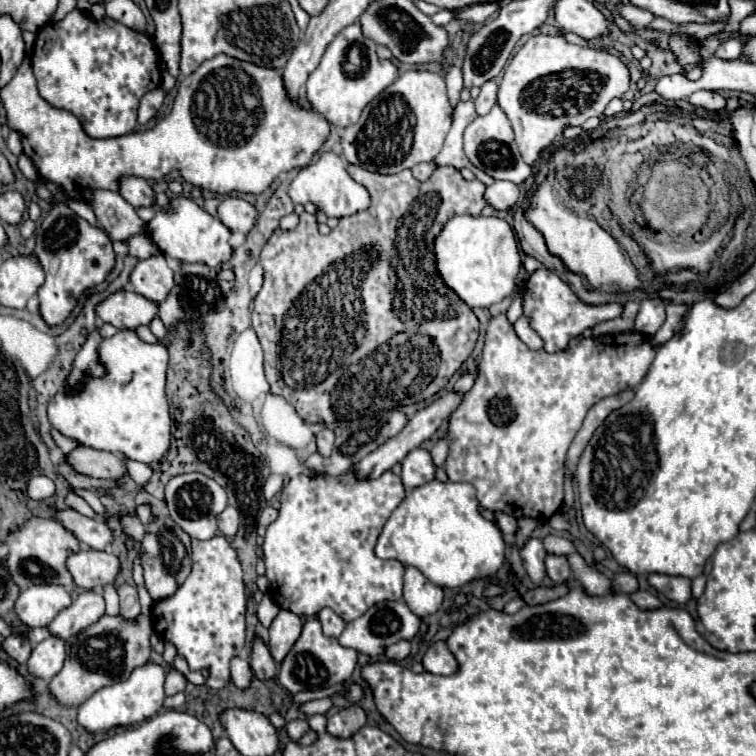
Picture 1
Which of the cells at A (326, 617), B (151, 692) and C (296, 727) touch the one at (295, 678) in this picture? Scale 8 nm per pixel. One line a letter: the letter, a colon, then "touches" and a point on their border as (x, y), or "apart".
A: touches (322, 629)
B: apart
C: apart

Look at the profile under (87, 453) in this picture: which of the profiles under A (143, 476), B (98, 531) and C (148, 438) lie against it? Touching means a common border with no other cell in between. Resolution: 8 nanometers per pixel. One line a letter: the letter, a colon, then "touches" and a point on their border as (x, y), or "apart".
A: touches (126, 466)
B: apart
C: touches (103, 450)

